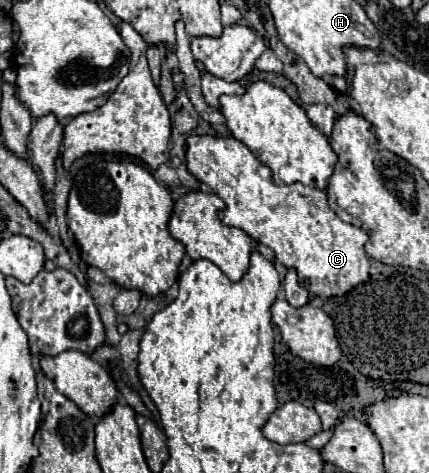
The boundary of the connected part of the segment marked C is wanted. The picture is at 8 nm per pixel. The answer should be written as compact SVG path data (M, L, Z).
M190 135L186 143L188 171L198 181L210 185L226 203L226 209L220 211L220 221L228 227L238 227L254 241L268 245L284 267L296 269L300 281L308 281L310 299L338 297L368 281L370 265L364 253L368 233L344 223L330 209L324 191L300 183L274 183L270 169L234 137Z

